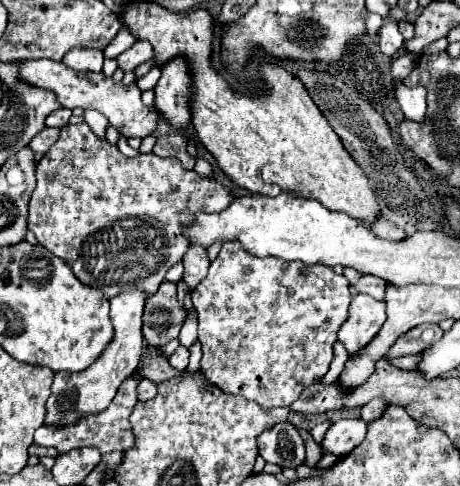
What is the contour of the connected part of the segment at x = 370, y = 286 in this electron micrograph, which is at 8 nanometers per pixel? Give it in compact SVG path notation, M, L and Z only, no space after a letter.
M344 268L344 276L350 280L350 284L356 288L356 292L368 294L376 300L384 300L384 288L386 282L378 276L370 276L370 274L360 274L354 268Z

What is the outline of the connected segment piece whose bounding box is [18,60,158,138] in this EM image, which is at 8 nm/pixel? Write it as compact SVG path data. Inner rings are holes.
M22 60L18 62L18 80L36 88L52 90L56 94L56 100L60 106L66 108L84 108L84 110L98 110L108 118L108 122L126 138L138 136L144 138L152 134L158 122L158 112L156 108L148 108L140 100L140 90L136 84L124 86L122 82L114 82L112 78L106 78L102 72L86 72L78 74L70 68L66 68L62 62L52 62L52 60Z

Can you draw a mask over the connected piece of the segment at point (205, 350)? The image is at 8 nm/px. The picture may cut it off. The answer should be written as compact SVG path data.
M230 240L210 264L208 276L192 292L192 304L198 310L198 340L202 342L200 368L204 376L226 394L244 396L270 410L290 406L306 386L328 372L336 332L348 316L350 292L346 278L338 276L332 268L274 260L274 256L250 256L238 240Z

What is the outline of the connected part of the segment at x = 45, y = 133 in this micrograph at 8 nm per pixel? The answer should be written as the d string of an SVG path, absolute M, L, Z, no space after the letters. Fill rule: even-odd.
M44 128L38 136L34 136L34 138L30 140L28 148L30 148L32 152L36 152L36 154L46 154L46 152L50 150L50 146L56 142L58 132L60 132L58 128Z

